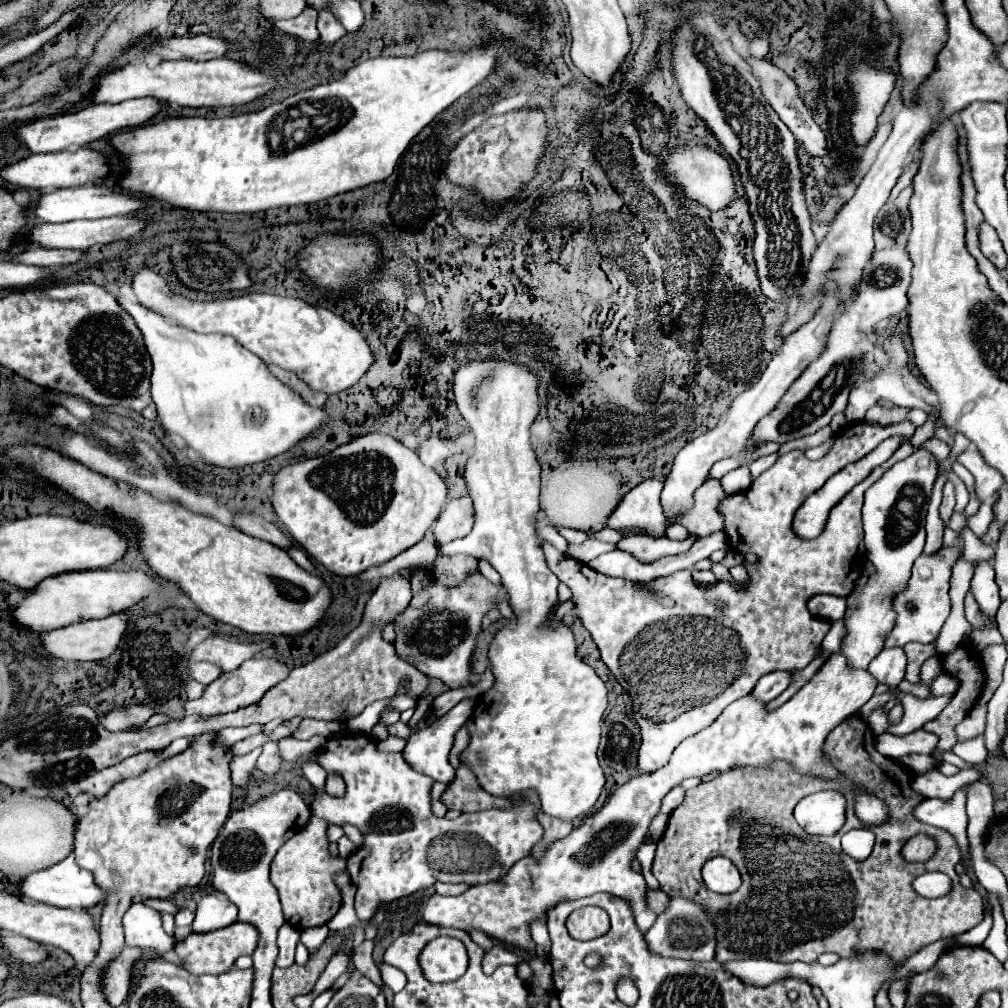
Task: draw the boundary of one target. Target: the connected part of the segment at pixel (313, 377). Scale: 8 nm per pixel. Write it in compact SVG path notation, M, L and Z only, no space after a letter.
M146 268L136 272L132 288L138 300L150 310L156 310L158 314L174 320L178 326L196 330L200 334L230 334L266 364L294 372L314 392L336 394L350 388L362 378L374 360L370 346L354 326L334 312L310 306L300 298L248 292L244 296L214 302L192 302L190 298L172 292L160 274Z

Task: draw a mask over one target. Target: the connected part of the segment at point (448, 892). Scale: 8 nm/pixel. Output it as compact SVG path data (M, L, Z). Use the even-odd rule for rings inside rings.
M434 884L434 892L442 894L442 896L458 896L462 892L466 892L468 886L466 884Z

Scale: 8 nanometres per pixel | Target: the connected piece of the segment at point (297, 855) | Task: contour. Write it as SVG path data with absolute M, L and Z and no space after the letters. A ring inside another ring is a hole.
M312 816L310 822L298 834L294 834L272 860L270 878L280 892L286 922L290 922L298 930L326 924L342 904L334 876L340 872L348 872L346 858L332 856L328 846L328 822Z

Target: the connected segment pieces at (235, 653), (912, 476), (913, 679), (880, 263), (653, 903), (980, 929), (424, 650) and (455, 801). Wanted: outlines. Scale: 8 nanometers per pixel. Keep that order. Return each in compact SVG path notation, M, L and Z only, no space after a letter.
M208 636L200 646L196 646L196 650L192 650L192 658L218 664L224 672L230 672L236 670L244 660L252 658L256 650L258 646L254 644L242 644L222 636Z
M916 450L910 458L896 462L876 484L872 484L866 492L866 500L864 500L864 532L866 532L866 556L868 560L874 564L876 572L874 576L868 578L868 582L860 588L860 592L856 594L856 608L846 612L844 624L846 624L846 636L842 640L842 648L840 654L846 654L846 660L852 668L860 668L866 670L868 664L872 662L872 658L876 658L876 654L880 654L880 650L884 648L884 638L890 634L894 622L896 622L896 612L894 612L894 598L896 594L900 594L900 590L906 590L910 572L912 572L912 564L914 560L922 554L924 548L924 518L926 518L926 510L928 510L928 502L930 502L930 494L932 494L932 486L934 480L938 476L938 458L926 450Z
M910 642L908 646L904 646L904 652L907 657L907 668L904 678L913 684L920 682L920 666L924 660L928 660L930 656L936 656L936 646L934 644L918 644L918 642Z
M886 248L874 252L870 264L864 268L864 276L858 286L856 298L848 302L846 312L840 318L836 318L836 322L832 324L824 354L820 354L820 358L816 358L808 366L808 370L804 370L800 378L796 378L796 382L788 388L788 392L782 396L776 408L770 410L770 414L756 424L756 430L752 432L750 438L752 446L760 446L768 442L782 444L788 440L814 434L820 428L828 426L834 414L846 410L852 384L864 378L862 358L874 354L874 344L866 338L866 334L874 332L878 322L888 320L906 308L908 304L906 290L912 280L910 270L912 270L912 262L908 260L904 250Z
M648 890L648 904L654 912L664 912L668 910L668 896L662 890Z
M985 915L983 921L978 926L959 935L957 941L959 941L961 945L981 946L987 938L992 926L992 916Z
M482 574L466 578L456 588L444 588L432 578L430 586L416 594L410 606L396 618L396 652L400 658L416 666L420 672L432 678L440 678L450 688L464 686L476 680L470 674L470 656L476 646L476 636L480 634L482 616L496 606L504 588L488 582Z
M464 764L458 766L454 782L446 788L442 794L442 804L448 810L460 810L460 812L480 812L480 810L490 810L490 808L510 808L516 800L508 798L496 798L480 790L472 770Z

